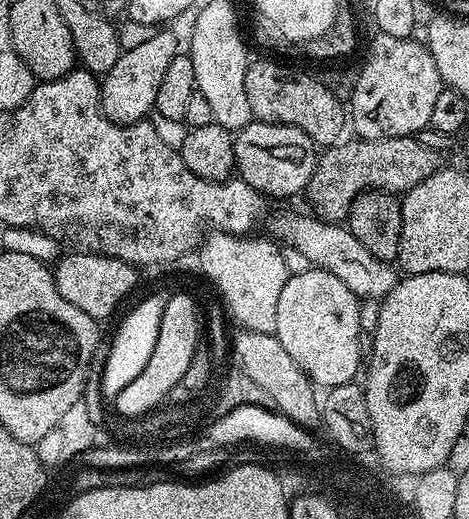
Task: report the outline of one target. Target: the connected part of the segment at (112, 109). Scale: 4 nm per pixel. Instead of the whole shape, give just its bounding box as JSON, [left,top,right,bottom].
[100,30,179,124]

